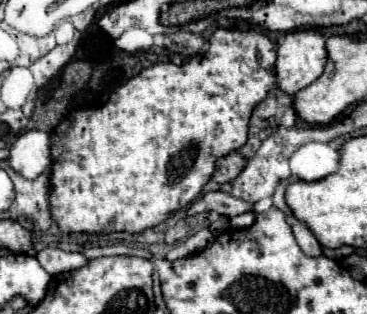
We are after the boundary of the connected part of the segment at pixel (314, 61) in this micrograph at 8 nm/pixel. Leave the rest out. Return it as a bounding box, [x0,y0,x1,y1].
[274,29,326,95]

